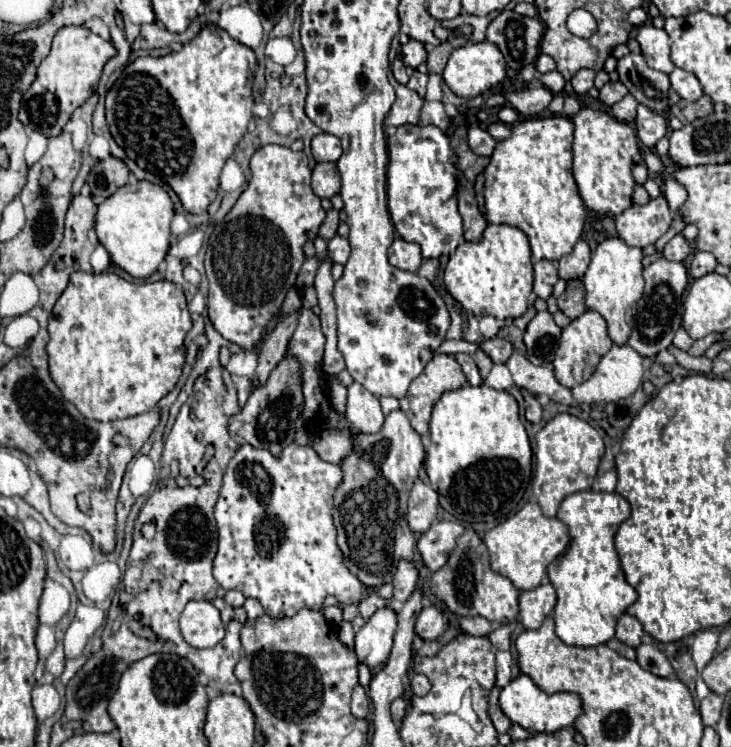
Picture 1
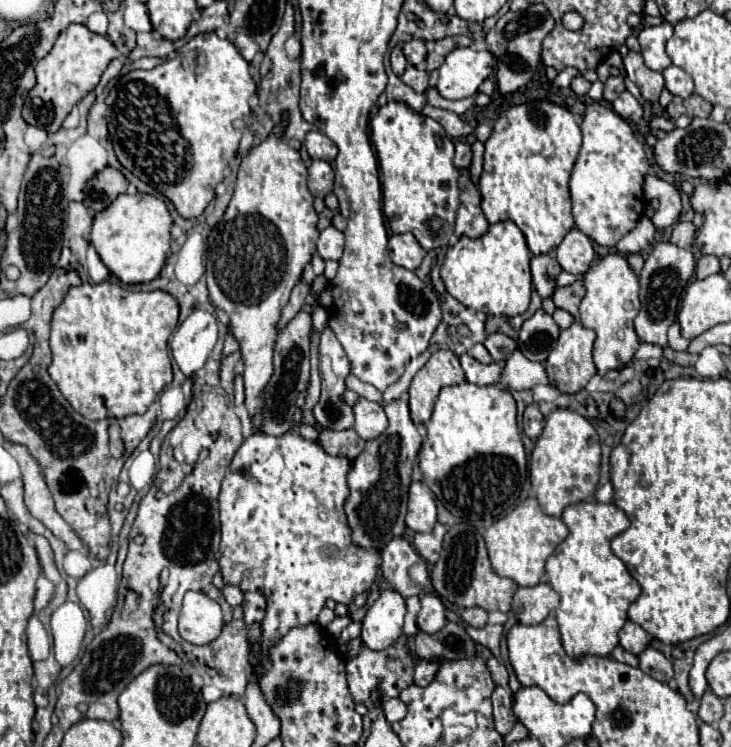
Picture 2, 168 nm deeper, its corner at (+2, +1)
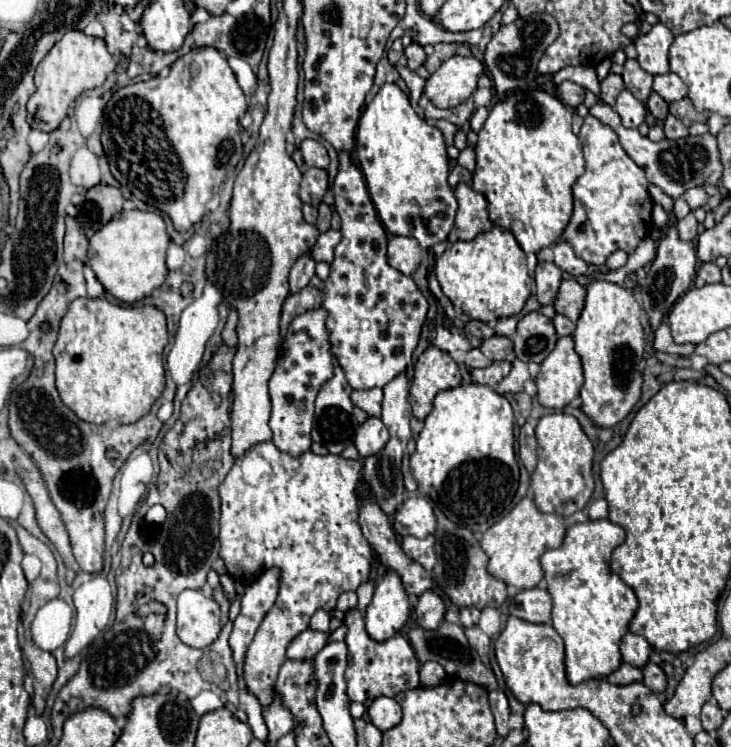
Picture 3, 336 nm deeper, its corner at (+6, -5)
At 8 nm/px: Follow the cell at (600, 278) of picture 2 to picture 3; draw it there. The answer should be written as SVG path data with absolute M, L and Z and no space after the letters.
M592 281L586 291L586 305L572 337L574 349L584 367L580 409L594 427L606 429L618 425L634 409L642 395L642 371L646 367L642 325L644 311L634 295L616 283Z

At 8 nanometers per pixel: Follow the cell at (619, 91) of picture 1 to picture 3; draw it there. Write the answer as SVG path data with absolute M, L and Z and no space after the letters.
M610 73L610 75L602 81L602 93L600 93L600 99L602 99L604 103L608 103L610 107L614 107L616 97L618 97L618 93L620 93L622 89L624 89L624 81L622 81L622 77Z

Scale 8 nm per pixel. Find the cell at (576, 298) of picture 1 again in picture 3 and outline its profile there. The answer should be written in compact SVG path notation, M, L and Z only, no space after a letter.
M566 279L560 285L560 293L554 301L556 313L566 315L570 321L578 321L582 309L584 309L584 297L586 297L586 289L574 281L574 279Z

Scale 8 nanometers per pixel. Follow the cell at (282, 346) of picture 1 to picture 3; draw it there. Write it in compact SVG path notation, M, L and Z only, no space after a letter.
M310 253L296 259L296 263L290 269L290 293L294 293L294 289L302 289L310 283L310 279L314 275L314 265L316 265L316 261L312 259Z

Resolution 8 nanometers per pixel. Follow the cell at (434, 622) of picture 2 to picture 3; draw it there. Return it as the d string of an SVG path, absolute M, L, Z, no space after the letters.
M426 591L418 597L416 605L416 623L424 629L436 629L444 621L444 601L434 591Z

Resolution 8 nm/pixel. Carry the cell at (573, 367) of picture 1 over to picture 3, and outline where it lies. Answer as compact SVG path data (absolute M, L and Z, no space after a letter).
M560 337L554 351L540 365L540 373L536 375L536 387L538 387L536 397L544 407L562 409L578 395L582 381L584 381L584 371L582 371L580 357L574 351L574 341L572 341L572 337Z

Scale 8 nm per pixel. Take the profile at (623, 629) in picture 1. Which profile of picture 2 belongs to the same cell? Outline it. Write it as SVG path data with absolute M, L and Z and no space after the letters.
M628 619L628 621L624 623L624 627L620 629L620 645L622 645L626 651L634 653L634 655L642 653L642 651L646 649L648 641L650 641L648 633L646 633L638 623L634 623L634 621L630 621L630 619Z

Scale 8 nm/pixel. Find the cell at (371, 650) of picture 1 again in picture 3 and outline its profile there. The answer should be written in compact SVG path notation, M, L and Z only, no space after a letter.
M388 571L376 585L372 603L366 609L366 631L376 641L386 641L402 629L410 615L408 595L398 573Z

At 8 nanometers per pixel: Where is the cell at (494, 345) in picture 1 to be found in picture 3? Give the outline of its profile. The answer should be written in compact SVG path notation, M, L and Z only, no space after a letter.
M494 335L490 339L484 339L480 345L480 351L490 359L490 361L512 361L512 341L508 337Z

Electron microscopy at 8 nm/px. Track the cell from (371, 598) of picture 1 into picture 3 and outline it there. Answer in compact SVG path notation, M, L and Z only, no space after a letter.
M348 591L348 593L342 593L342 595L338 597L336 609L338 609L338 611L348 611L348 609L352 609L356 603L358 603L358 597L354 597L354 593Z

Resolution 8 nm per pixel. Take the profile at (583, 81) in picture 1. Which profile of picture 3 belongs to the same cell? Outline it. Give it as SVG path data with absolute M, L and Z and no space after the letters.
M564 81L564 83L560 83L558 93L560 93L560 97L564 99L564 103L568 103L568 105L574 107L574 109L584 101L584 89L582 89L580 85L572 83L572 81Z

